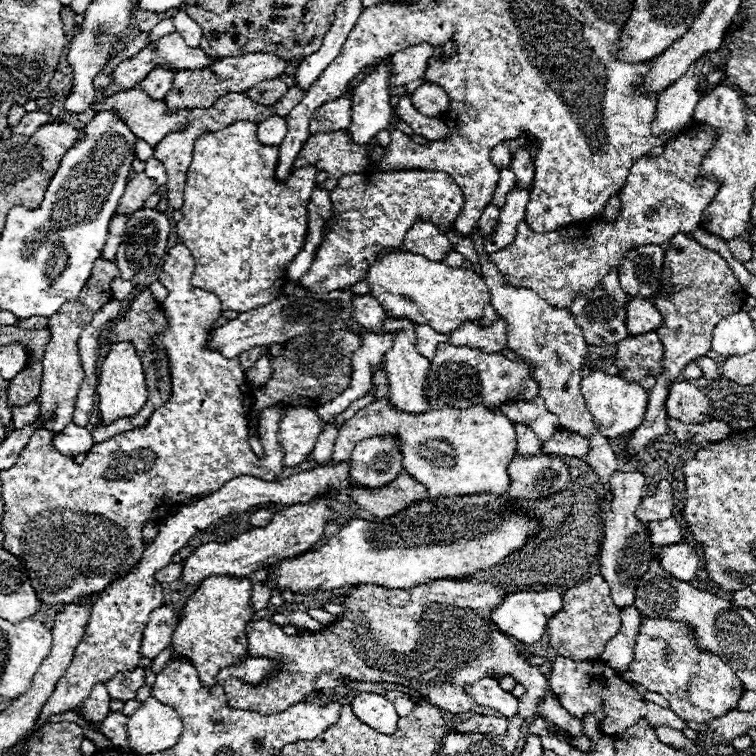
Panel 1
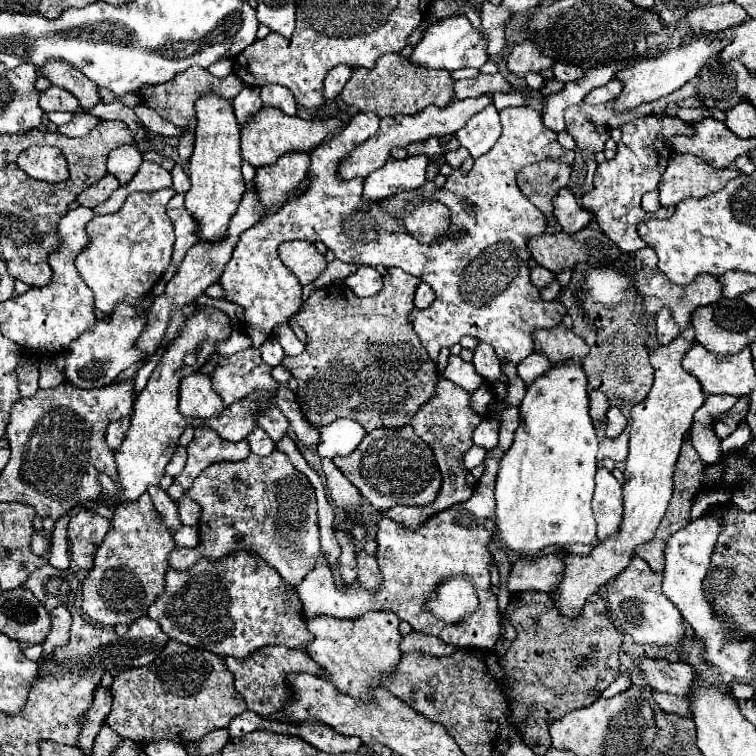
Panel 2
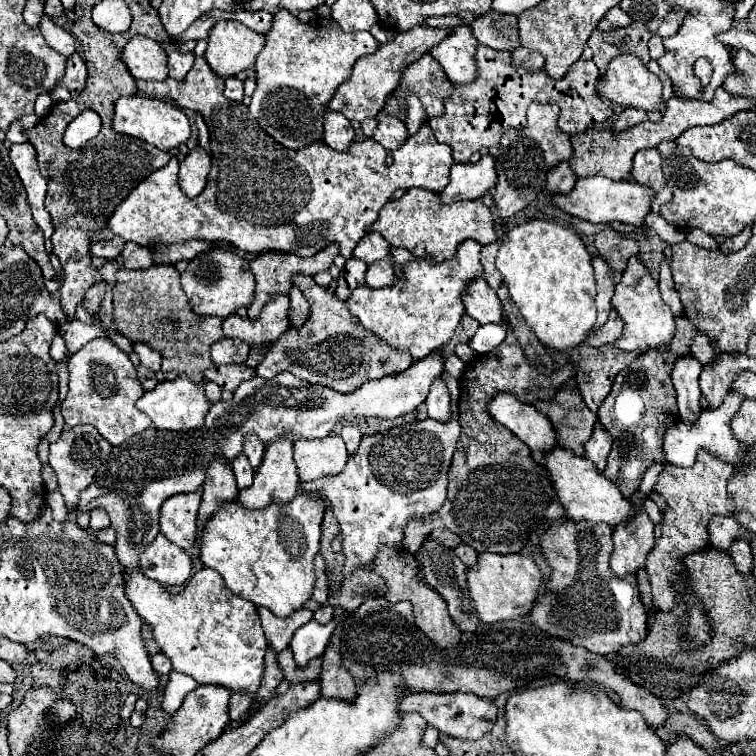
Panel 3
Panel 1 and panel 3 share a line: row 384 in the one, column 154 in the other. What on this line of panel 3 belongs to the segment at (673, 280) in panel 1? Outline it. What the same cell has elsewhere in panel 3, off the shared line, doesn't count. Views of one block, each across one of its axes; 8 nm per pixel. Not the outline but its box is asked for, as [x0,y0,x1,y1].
[150,654,172,678]

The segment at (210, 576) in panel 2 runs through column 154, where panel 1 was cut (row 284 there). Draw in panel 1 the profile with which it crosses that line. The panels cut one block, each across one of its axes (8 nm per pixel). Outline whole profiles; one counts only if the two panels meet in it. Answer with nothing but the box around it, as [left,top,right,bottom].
[570,270,630,346]

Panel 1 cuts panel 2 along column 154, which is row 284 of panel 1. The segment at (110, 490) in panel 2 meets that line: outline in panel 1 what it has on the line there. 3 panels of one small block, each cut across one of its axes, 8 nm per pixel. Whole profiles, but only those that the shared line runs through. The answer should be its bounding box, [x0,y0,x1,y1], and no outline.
[364,250,490,334]

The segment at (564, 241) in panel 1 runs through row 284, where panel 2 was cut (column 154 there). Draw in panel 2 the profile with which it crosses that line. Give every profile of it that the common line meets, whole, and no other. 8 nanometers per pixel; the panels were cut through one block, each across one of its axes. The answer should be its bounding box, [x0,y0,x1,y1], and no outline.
[82,492,174,626]

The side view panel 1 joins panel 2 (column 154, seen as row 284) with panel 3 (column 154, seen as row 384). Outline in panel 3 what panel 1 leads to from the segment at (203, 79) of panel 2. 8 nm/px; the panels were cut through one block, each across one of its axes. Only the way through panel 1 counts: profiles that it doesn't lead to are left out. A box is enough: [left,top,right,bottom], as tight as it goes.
[120,36,168,80]

